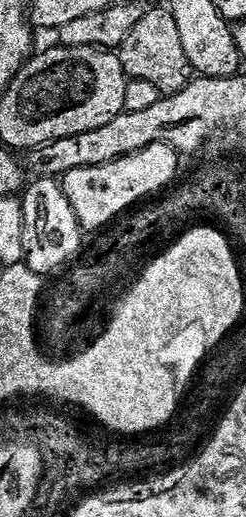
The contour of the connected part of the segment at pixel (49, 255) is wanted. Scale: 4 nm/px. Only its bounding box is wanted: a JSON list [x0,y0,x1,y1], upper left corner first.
[20,178,83,276]

